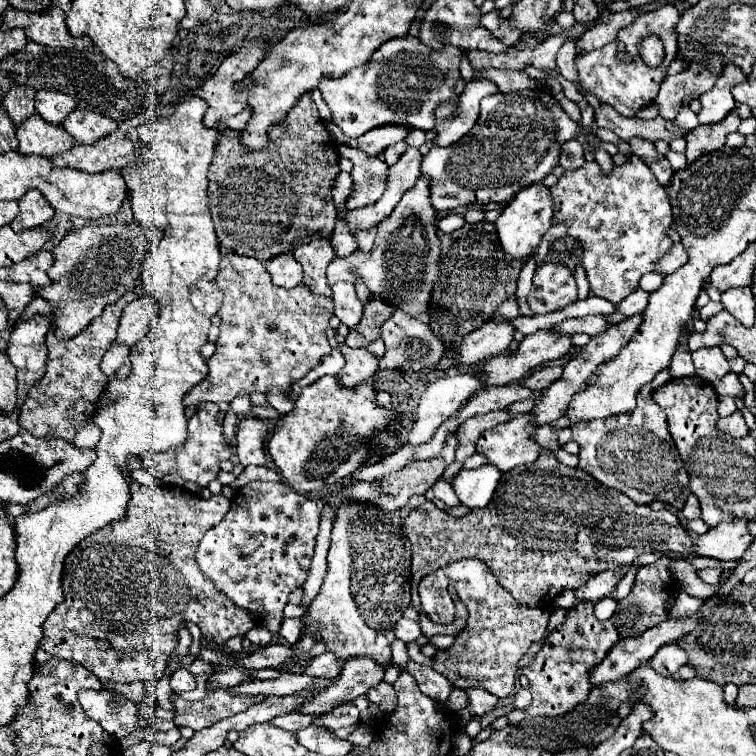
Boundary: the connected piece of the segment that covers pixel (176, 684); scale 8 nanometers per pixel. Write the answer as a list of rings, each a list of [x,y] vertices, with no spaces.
[[[180,668],[170,676],[170,686],[172,686],[174,692],[186,692],[186,690],[194,690],[196,688],[196,680],[188,670]]]

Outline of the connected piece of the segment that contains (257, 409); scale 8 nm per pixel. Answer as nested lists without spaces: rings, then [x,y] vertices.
[[[254,406],[252,412],[254,412],[254,416],[262,418],[262,420],[274,420],[274,418],[280,416],[280,412],[274,410],[272,406]]]

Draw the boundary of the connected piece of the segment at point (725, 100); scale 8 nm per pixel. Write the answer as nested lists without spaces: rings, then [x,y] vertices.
[[[726,64],[720,80],[716,80],[714,88],[700,96],[702,110],[698,112],[700,124],[716,124],[720,122],[732,108],[734,108],[734,96],[732,88],[740,82],[744,82],[748,76],[742,74],[742,70],[736,64]]]

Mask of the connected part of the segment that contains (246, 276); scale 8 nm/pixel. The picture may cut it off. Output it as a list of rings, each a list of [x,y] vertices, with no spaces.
[[[230,254],[222,258],[220,272],[216,276],[218,288],[224,292],[224,302],[218,314],[222,316],[220,338],[216,340],[216,354],[208,358],[208,376],[188,392],[184,398],[186,406],[196,406],[200,402],[232,402],[238,394],[262,392],[268,394],[272,386],[282,390],[292,390],[292,386],[302,380],[310,370],[314,370],[326,356],[330,356],[332,348],[326,336],[328,320],[334,316],[334,302],[328,296],[314,294],[308,286],[298,284],[292,290],[284,290],[272,284],[268,270],[260,260],[248,256]]]

